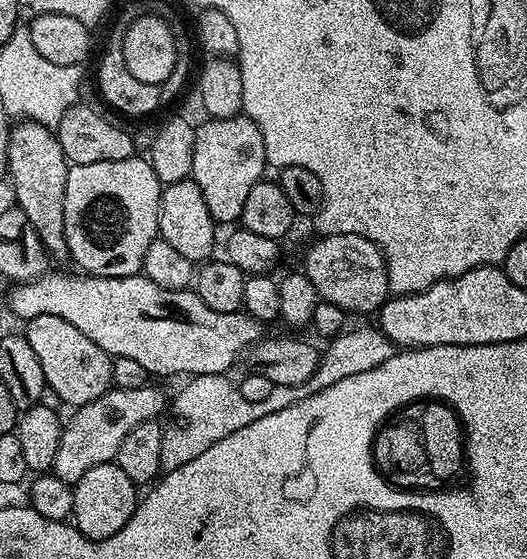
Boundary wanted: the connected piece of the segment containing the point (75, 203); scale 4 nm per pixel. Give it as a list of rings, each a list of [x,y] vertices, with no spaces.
[[[132,157],[125,161],[93,161],[93,165],[71,165],[67,169],[65,181],[65,241],[70,262],[75,262],[80,272],[88,275],[100,275],[101,277],[129,277],[138,275],[143,270],[145,252],[149,245],[153,245],[159,233],[159,202],[164,184],[159,182],[157,173],[153,173],[150,162],[143,157]]]

